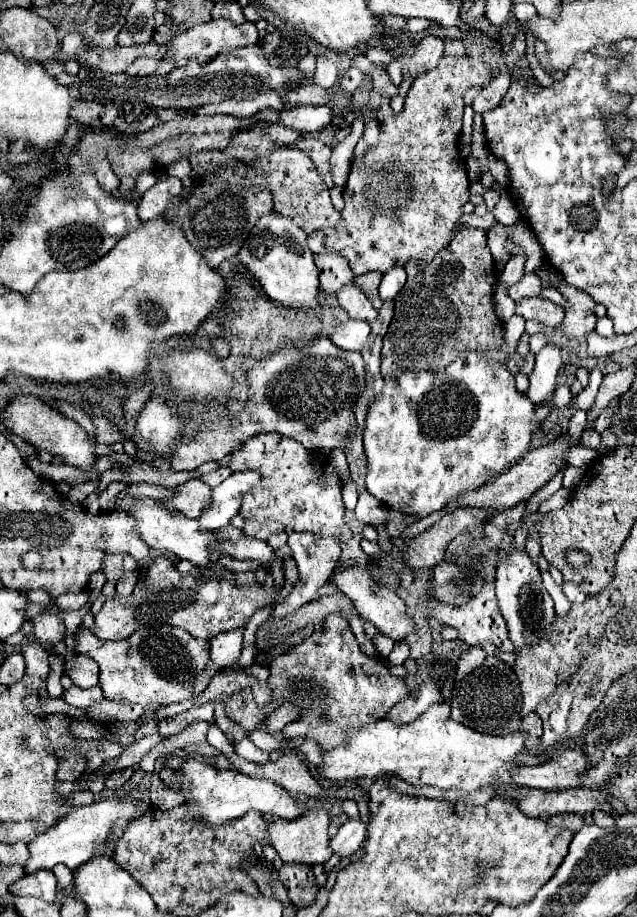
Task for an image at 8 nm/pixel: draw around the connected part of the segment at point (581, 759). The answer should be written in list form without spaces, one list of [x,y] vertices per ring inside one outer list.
[[[567,750],[545,764],[519,766],[511,778],[513,778],[513,784],[517,786],[561,792],[583,784],[587,764],[589,764],[587,756],[583,756],[577,750]]]

